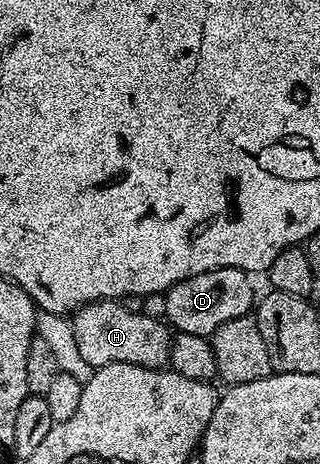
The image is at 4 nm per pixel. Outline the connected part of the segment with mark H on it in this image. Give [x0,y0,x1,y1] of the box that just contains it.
[71,299,173,368]

